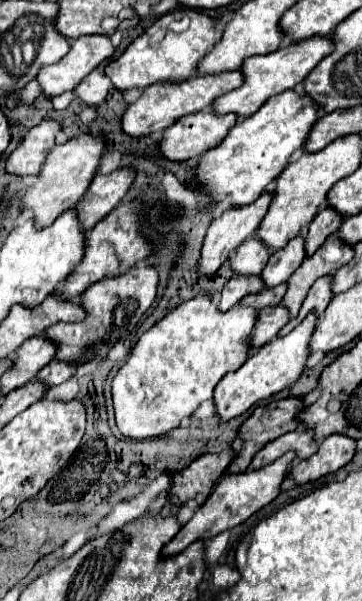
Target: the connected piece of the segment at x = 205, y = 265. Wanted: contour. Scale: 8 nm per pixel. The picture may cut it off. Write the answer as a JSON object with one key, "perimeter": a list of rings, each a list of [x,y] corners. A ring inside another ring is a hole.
{"perimeter":[[[263,193],[255,203],[247,205],[247,207],[233,207],[233,209],[227,209],[219,219],[215,219],[215,221],[211,223],[211,227],[207,229],[207,235],[205,235],[205,239],[203,239],[201,259],[197,261],[197,271],[199,271],[199,275],[205,275],[205,277],[213,275],[213,273],[223,265],[223,261],[227,259],[227,255],[229,255],[235,247],[239,247],[239,243],[243,243],[245,239],[253,237],[255,227],[259,227],[263,215],[267,213],[269,203],[271,203],[271,195],[269,195],[269,193]]]}

